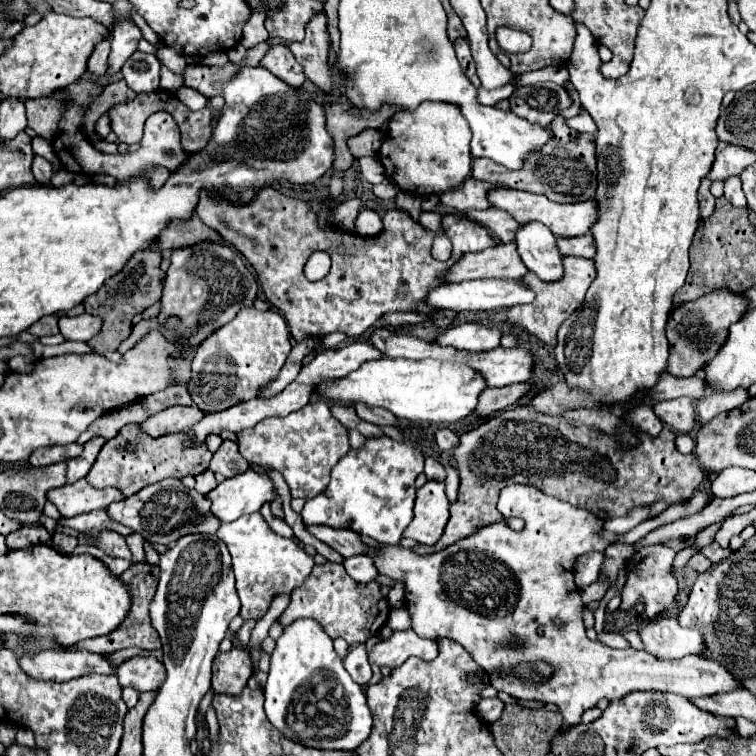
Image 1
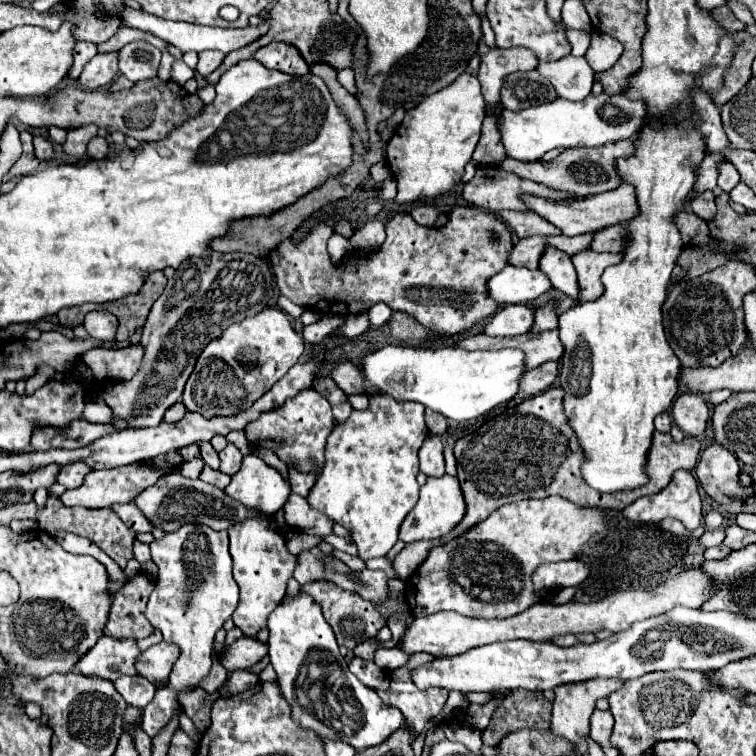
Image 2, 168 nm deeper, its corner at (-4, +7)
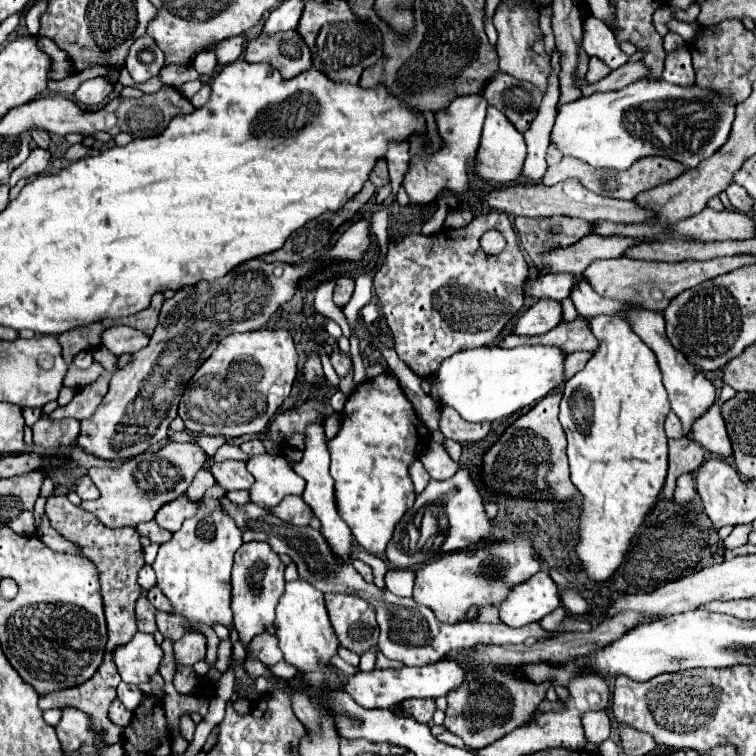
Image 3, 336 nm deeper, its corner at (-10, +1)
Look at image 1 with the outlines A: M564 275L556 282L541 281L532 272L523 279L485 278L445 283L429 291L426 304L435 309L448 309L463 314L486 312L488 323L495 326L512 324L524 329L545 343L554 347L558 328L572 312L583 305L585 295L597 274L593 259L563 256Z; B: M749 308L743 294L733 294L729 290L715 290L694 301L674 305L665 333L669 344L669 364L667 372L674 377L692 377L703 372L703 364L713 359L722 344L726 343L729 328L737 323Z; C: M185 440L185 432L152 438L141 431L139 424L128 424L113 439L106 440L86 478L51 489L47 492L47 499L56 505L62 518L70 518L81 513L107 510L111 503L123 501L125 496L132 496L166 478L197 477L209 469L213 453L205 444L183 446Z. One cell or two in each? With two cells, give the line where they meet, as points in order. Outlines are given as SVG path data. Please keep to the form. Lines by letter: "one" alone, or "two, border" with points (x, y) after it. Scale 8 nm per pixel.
A: two, border (522, 279), (533, 292), (533, 299), (526, 304), (509, 306), (488, 315)
B: one
C: two, border (86, 478), (92, 486), (97, 488), (114, 486), (125, 495)

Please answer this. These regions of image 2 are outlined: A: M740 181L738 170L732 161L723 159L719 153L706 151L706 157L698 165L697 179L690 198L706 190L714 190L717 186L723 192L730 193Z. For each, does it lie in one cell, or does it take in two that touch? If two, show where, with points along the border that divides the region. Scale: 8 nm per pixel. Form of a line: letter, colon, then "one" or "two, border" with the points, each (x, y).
A: two, border (722, 158), (716, 165), (717, 185)

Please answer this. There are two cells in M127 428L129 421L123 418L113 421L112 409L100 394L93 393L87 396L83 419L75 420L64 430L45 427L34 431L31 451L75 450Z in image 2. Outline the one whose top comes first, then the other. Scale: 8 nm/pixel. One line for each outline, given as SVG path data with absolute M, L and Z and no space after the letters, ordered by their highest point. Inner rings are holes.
M93 393L87 396L83 419L94 424L109 423L113 421L113 412L100 394Z
M123 418L101 424L90 423L85 419L75 420L64 430L45 427L34 431L31 438L31 451L75 450L93 444L103 436L111 436L127 428L129 428L129 421Z

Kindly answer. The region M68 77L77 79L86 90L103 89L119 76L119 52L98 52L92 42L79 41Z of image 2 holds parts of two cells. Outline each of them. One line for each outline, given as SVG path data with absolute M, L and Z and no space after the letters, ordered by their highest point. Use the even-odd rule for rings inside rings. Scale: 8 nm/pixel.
M88 41L77 42L74 51L74 63L68 75L70 79L78 79L84 66L86 66L86 64L99 53L98 46Z
M119 52L98 53L82 69L78 82L86 90L103 89L119 76Z

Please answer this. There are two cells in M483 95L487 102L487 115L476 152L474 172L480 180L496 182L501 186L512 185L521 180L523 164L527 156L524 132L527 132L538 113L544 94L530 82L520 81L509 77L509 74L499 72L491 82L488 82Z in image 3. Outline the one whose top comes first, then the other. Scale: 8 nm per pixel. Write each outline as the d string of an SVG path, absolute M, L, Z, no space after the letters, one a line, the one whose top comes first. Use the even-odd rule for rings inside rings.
M499 72L488 82L483 95L487 107L500 110L516 130L524 133L538 113L544 94L530 82Z
M487 107L487 115L475 159L476 168L474 168L474 172L478 178L488 182L496 182L501 186L520 182L526 156L527 144L524 133L516 130L500 110Z

